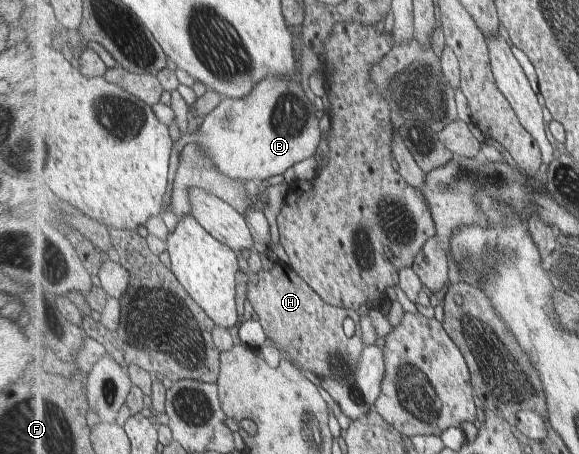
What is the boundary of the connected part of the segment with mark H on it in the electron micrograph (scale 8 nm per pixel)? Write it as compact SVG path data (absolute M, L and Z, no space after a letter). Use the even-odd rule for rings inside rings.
M277 260L271 269L261 269L257 273L249 271L247 298L258 316L262 327L267 331L269 340L274 341L279 349L283 349L290 356L295 366L315 374L319 379L329 377L337 380L345 379L349 383L353 371L359 365L361 349L365 349L363 341L359 339L359 323L361 317L352 308L341 308L327 304L317 293L305 283L299 273L295 273L290 265Z

